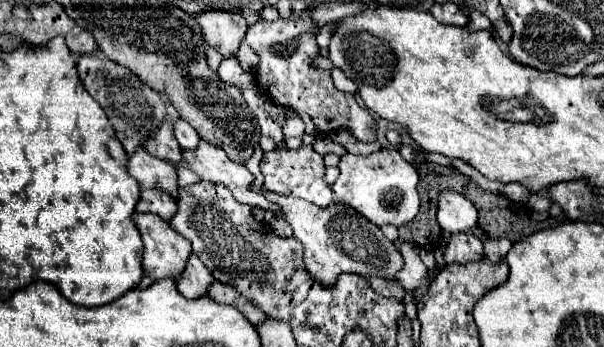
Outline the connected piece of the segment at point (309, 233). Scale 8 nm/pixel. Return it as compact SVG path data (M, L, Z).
M268 191L268 197L272 203L276 203L280 209L278 209L278 215L292 227L294 231L294 237L302 243L304 247L304 263L306 263L306 269L310 273L310 277L314 277L318 283L322 285L330 285L330 283L336 283L336 277L346 271L346 273L358 273L358 275L378 275L378 277L384 277L384 279L394 279L394 275L402 269L402 255L400 251L392 245L392 241L388 241L380 227L374 225L372 221L368 221L364 215L358 215L358 211L354 211L352 207L346 207L342 203L332 203L328 207L318 207L314 203L308 203L304 199L296 199L296 197L284 197L284 195L278 195L278 193L270 193Z

